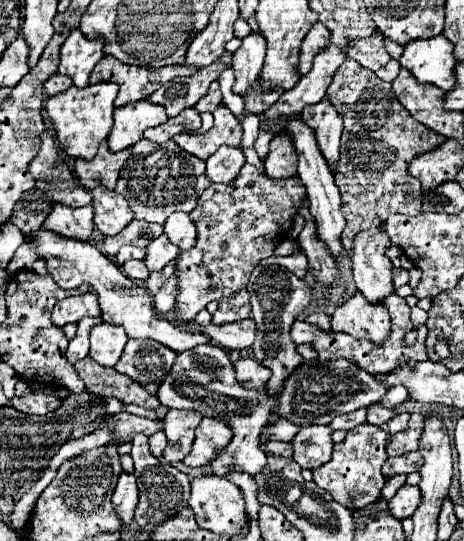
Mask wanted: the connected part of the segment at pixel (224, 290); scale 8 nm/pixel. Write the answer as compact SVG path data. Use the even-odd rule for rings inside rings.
M245 164L235 180L211 184L189 214L197 226L197 242L177 256L177 302L173 308L173 322L189 326L195 314L211 300L221 300L223 296L231 296L245 288L249 274L259 260L269 258L275 246L289 236L293 216L297 214L303 196L305 190L297 176L273 180L259 174L251 164Z

